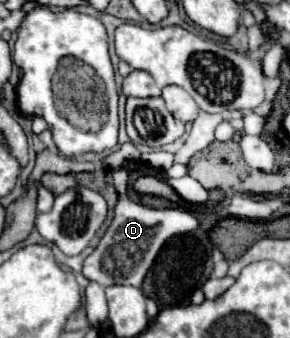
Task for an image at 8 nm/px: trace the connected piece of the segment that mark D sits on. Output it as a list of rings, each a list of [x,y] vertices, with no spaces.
[[[126,194],[120,196],[116,210],[114,210],[114,220],[106,234],[102,236],[100,244],[94,248],[94,252],[84,260],[82,274],[88,280],[96,280],[102,286],[112,286],[112,284],[130,284],[130,286],[140,286],[146,272],[150,270],[156,254],[160,252],[162,244],[176,236],[176,234],[186,234],[194,232],[198,228],[198,220],[180,208],[166,208],[166,210],[154,210],[146,208],[142,204],[132,202]]]

